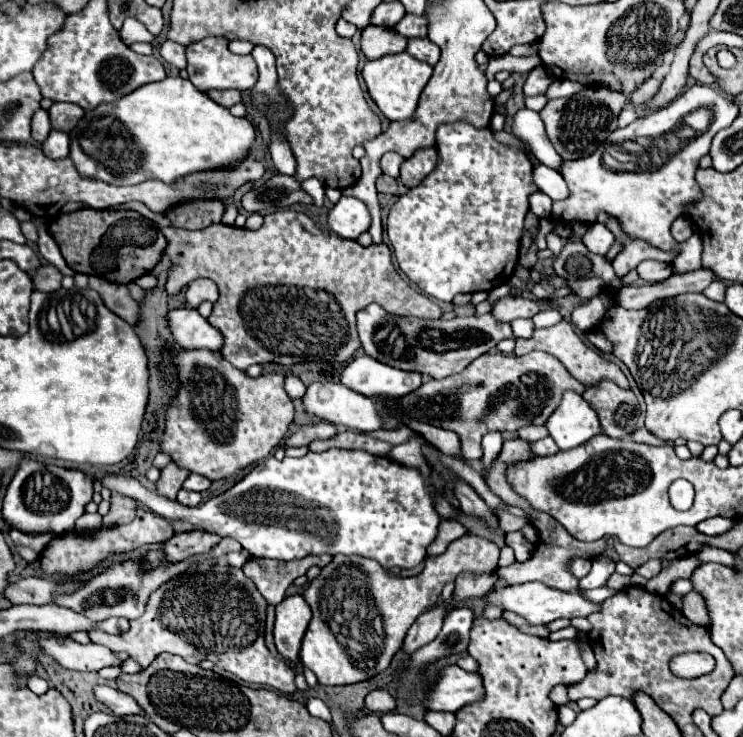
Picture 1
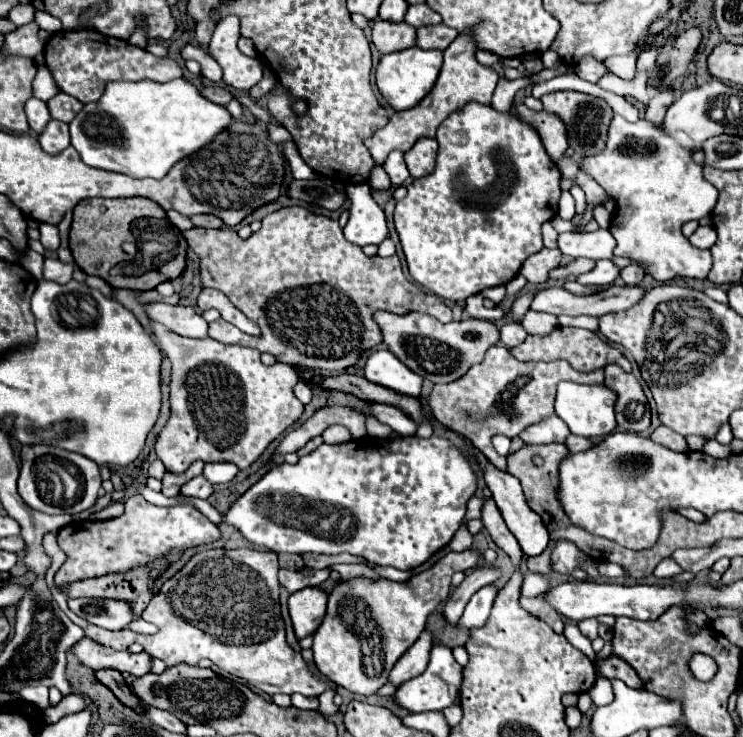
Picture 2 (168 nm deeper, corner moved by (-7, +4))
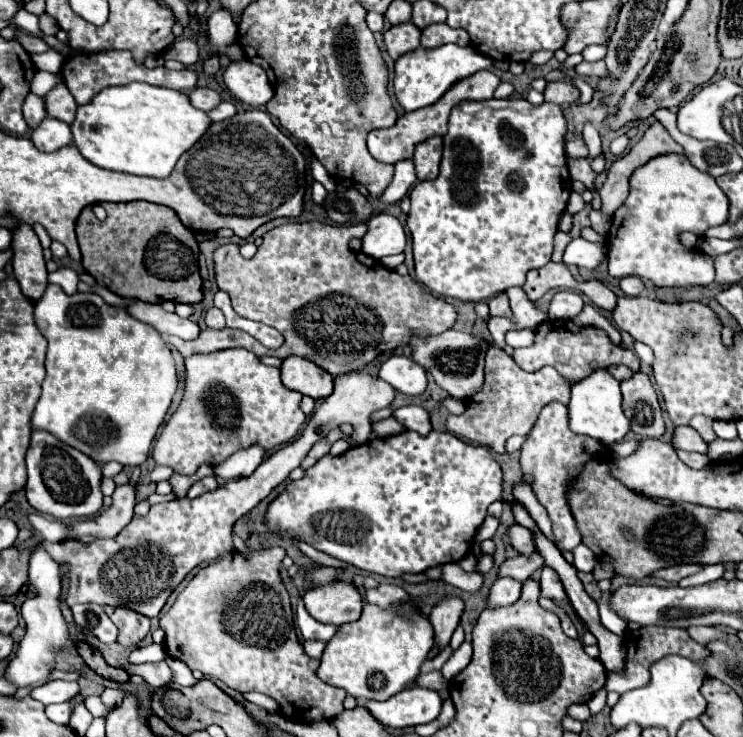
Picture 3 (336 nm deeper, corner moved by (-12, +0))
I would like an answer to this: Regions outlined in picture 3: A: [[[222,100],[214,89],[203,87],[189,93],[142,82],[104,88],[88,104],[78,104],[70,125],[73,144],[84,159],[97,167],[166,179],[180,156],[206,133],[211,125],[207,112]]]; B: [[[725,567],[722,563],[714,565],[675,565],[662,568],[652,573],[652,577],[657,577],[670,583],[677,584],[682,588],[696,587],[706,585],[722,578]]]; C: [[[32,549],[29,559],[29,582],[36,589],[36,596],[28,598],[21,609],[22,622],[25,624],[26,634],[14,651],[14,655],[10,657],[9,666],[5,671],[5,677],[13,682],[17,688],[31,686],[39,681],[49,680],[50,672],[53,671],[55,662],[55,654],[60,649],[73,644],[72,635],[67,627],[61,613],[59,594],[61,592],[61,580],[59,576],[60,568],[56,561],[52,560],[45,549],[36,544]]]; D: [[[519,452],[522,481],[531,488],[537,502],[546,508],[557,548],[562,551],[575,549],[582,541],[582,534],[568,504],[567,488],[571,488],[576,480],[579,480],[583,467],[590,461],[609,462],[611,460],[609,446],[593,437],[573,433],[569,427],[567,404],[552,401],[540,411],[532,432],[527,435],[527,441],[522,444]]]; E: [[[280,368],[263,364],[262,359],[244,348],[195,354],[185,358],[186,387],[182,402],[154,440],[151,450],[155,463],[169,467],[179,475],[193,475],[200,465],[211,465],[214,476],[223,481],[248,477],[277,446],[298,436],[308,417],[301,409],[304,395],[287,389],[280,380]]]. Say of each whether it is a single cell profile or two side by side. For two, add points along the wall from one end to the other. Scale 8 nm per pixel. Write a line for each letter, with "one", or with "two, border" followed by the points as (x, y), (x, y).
A: two, border (188, 93), (187, 99), (189, 102), (206, 112)
B: two, border (702, 568), (685, 576), (677, 584)
C: one
D: one
E: two, border (269, 452), (256, 442), (236, 450), (212, 467)

